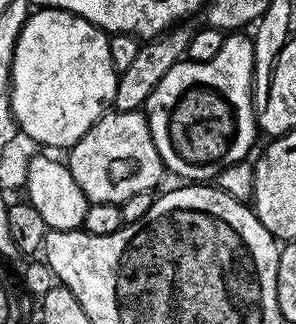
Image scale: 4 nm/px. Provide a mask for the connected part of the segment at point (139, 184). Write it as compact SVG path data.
M143 111L105 112L100 121L78 143L72 145L66 163L70 174L74 174L74 182L82 186L93 204L121 205L126 198L134 198L134 194L152 192L155 184L166 176L165 166L154 146L148 118Z

